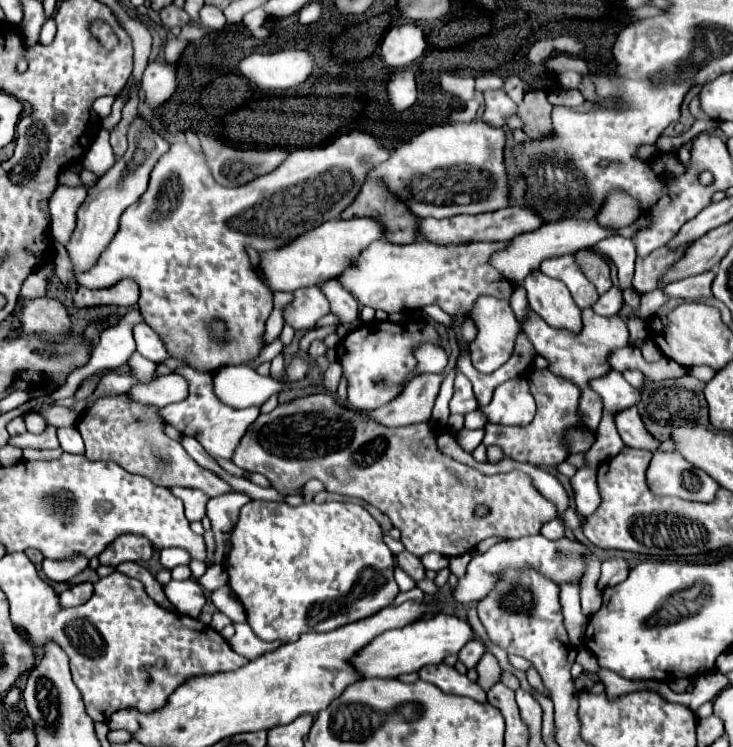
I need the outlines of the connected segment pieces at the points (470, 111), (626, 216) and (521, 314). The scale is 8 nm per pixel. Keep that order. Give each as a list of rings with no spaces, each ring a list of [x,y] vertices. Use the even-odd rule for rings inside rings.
[[[475,91],[474,98],[469,101],[469,106],[466,109],[463,109],[463,112],[453,112],[451,114],[451,120],[453,122],[470,122],[476,118],[477,111],[479,107],[483,104],[483,95]]]
[[[619,190],[615,194],[611,194],[611,200],[607,200],[603,204],[603,210],[599,210],[601,224],[605,224],[605,228],[623,228],[629,226],[629,222],[635,220],[637,216],[637,206],[635,200],[631,200],[625,192],[621,194]]]
[[[515,286],[513,294],[511,294],[511,308],[515,310],[519,322],[523,322],[523,320],[525,320],[525,312],[527,312],[527,308],[529,308],[529,306],[527,306],[527,298],[525,298],[523,286]]]

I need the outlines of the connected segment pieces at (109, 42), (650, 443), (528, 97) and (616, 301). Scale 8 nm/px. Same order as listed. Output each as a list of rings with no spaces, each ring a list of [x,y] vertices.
[[[93,20],[93,22],[89,24],[89,30],[91,30],[91,34],[101,42],[101,46],[105,46],[107,50],[111,50],[111,48],[115,48],[115,46],[119,44],[115,32],[113,32],[111,26],[109,26],[107,22],[103,22],[103,20]]]
[[[637,408],[623,410],[623,414],[619,414],[619,418],[615,418],[615,424],[617,424],[619,436],[625,442],[625,446],[643,448],[643,450],[649,450],[649,452],[659,450],[661,442],[645,428]]]
[[[531,90],[525,94],[523,102],[517,106],[517,116],[523,120],[523,132],[527,136],[541,136],[551,130],[551,110],[545,92]]]
[[[613,286],[609,292],[605,292],[599,302],[593,306],[593,310],[597,314],[603,314],[603,316],[611,316],[611,314],[617,314],[620,311],[622,304],[624,304],[623,293]]]

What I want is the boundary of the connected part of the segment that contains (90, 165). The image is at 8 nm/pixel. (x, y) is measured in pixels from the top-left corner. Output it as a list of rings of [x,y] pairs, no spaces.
[[[97,136],[91,146],[87,148],[87,152],[83,154],[81,158],[83,166],[95,174],[101,176],[105,170],[109,170],[113,164],[115,164],[115,156],[113,156],[113,150],[109,146],[109,136]]]

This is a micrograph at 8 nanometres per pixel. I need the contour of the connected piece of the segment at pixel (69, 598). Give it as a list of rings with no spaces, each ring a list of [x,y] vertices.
[[[89,582],[77,584],[59,594],[59,604],[61,604],[61,608],[75,608],[75,606],[85,604],[91,598],[91,594],[93,594],[93,584],[89,584]]]

